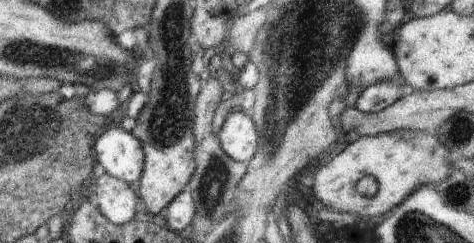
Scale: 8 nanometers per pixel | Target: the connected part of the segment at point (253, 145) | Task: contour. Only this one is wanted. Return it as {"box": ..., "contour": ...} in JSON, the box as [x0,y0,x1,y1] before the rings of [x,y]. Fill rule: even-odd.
{"box":[216,109,258,163],"contour":[[[242,109],[232,110],[227,115],[216,138],[220,147],[235,162],[248,163],[258,150],[256,125]]]}

